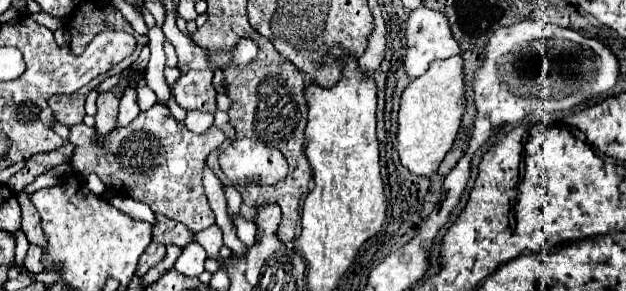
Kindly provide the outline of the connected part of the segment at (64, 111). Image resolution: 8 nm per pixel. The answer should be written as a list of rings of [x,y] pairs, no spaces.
[[[134,32],[134,38],[136,38],[136,42],[138,42],[138,48],[136,48],[136,52],[134,52],[128,60],[124,60],[124,62],[120,65],[118,64],[116,68],[111,68],[108,72],[96,77],[88,83],[88,86],[84,86],[80,92],[76,92],[76,94],[72,94],[72,96],[54,96],[54,98],[50,98],[50,108],[52,108],[52,112],[54,112],[54,116],[56,116],[58,122],[62,122],[62,124],[66,124],[66,126],[82,122],[82,118],[84,118],[84,102],[86,102],[90,90],[94,90],[96,86],[102,83],[106,78],[114,76],[114,74],[120,74],[124,68],[132,66],[132,64],[136,62],[136,58],[138,58],[140,50],[148,44],[148,36],[140,36],[140,34]]]

